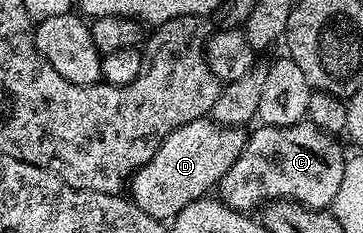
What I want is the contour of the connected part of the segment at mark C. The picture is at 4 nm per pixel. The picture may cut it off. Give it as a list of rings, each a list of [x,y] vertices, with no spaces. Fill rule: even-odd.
[[[302,120],[294,126],[267,126],[258,125],[254,134],[250,133],[245,140],[243,152],[227,168],[227,176],[219,183],[220,201],[232,210],[253,212],[264,207],[270,202],[298,202],[309,206],[312,210],[324,210],[332,207],[335,200],[335,192],[339,192],[339,184],[343,184],[343,172],[347,154],[341,151],[341,146],[332,134],[324,134],[318,126],[311,121]]]

